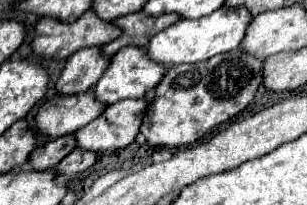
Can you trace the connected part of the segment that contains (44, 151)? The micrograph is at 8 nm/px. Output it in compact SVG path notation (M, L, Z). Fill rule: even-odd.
M65 135L59 137L55 141L45 141L43 147L37 147L31 157L29 157L29 165L35 171L45 171L45 169L53 169L53 165L61 163L63 157L67 157L73 149L77 147L75 135Z

